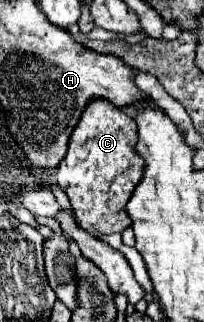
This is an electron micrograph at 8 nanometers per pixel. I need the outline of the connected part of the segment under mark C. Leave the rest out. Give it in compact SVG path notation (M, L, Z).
M90 100L68 142L68 152L58 166L58 186L68 194L76 222L90 234L122 232L130 226L126 202L142 178L144 160L134 152L136 122L108 100Z

